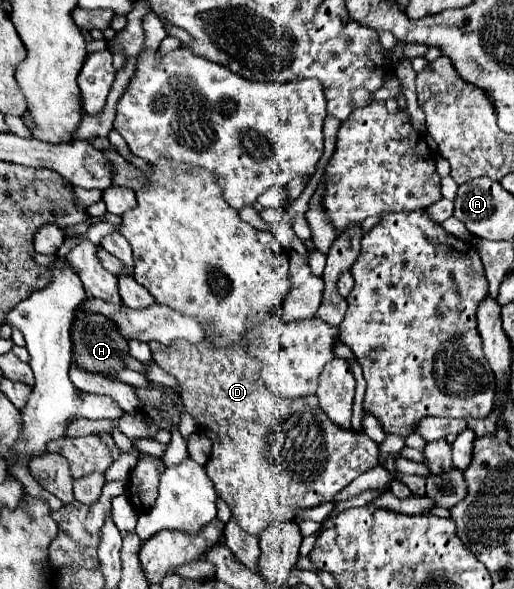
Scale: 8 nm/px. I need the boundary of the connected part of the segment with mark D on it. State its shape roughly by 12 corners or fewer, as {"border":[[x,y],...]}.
{"border":[[151,341],[247,533],[379,462],[245,345]]}

